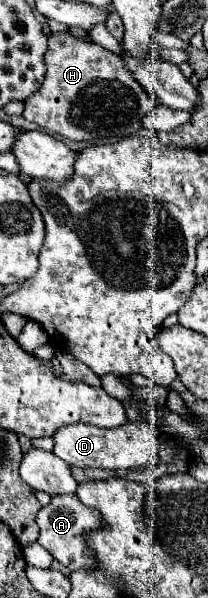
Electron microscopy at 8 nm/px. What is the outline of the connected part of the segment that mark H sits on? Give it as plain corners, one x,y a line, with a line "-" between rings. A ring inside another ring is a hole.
56,32
48,34
48,48
44,52
44,64
46,64
46,74
42,80
42,86
26,98
26,108
24,108
24,118
38,124
40,128
46,128
50,132
56,132
64,138
70,140
96,140
96,138
110,138
110,136
130,136
138,130
142,130
142,118
146,118
156,106
158,100
150,96
148,90
134,78
134,74
126,68
124,60
94,44
94,42
84,42
84,40
74,40
68,32

